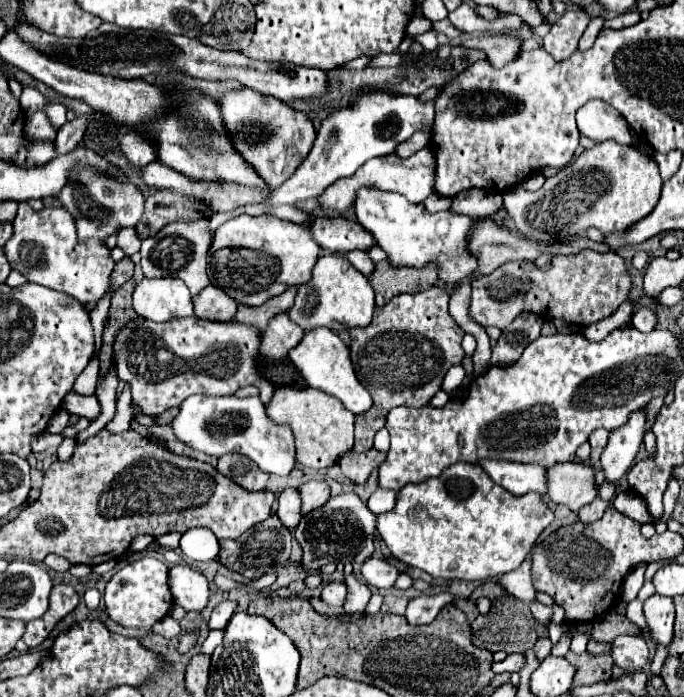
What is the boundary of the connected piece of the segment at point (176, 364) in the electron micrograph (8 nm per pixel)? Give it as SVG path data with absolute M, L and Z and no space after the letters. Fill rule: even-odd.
M196 316L190 318L174 318L162 324L138 324L132 320L124 324L112 344L112 364L116 368L116 378L122 384L130 384L132 402L142 410L142 414L156 418L168 408L180 406L192 394L206 394L206 396L230 396L238 388L254 384L260 388L260 398L266 402L270 400L274 386L258 374L256 356L260 348L260 330L252 324L244 324L238 320L230 322L210 322Z

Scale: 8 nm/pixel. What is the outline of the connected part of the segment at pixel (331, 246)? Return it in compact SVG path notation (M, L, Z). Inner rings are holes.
M316 218L308 224L316 242L326 252L352 252L352 250L368 250L374 246L370 234L360 228L358 222L350 222L346 218Z

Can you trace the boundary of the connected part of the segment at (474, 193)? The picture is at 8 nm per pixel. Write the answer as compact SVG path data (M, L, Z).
M472 188L466 192L460 192L452 200L452 212L466 214L470 218L482 218L496 214L502 208L502 196L500 192L488 192L480 188Z

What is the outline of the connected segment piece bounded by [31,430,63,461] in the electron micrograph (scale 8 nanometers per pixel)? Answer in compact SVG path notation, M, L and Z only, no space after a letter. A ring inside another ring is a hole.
M44 431L42 434L34 436L31 442L32 451L35 453L46 452L53 455L54 461L57 460L57 448L62 442L63 437L60 434L51 434Z

